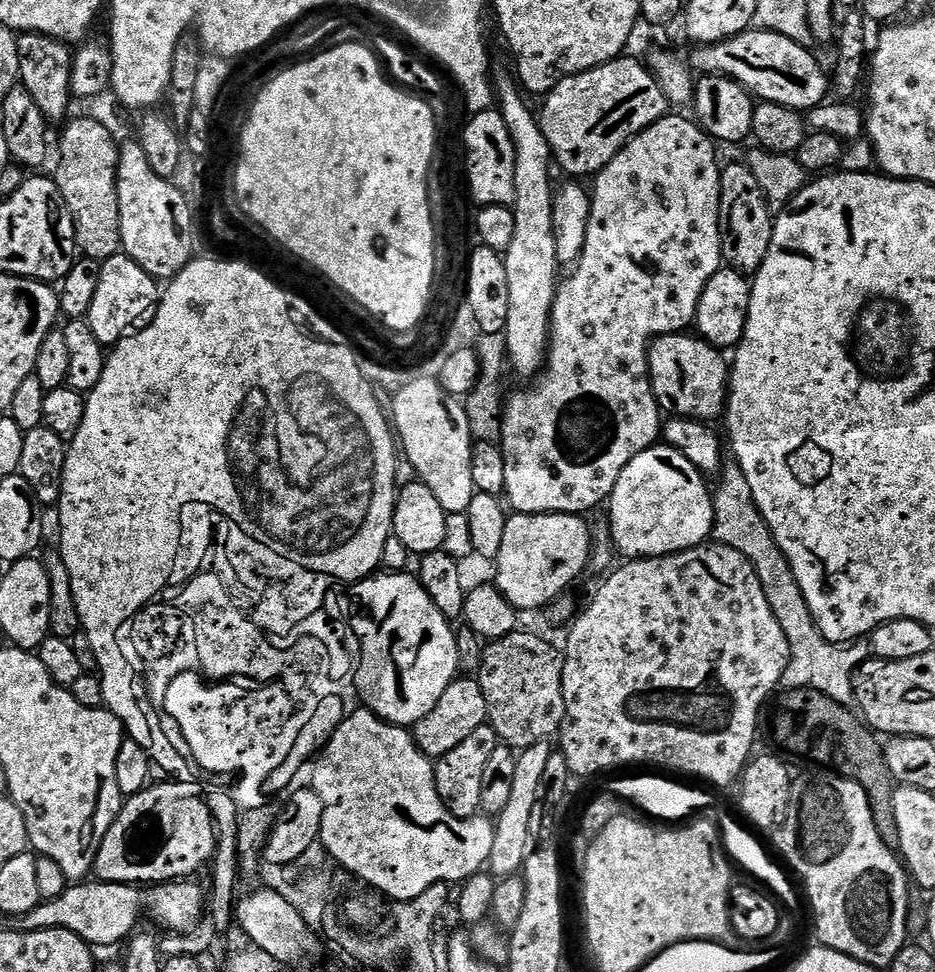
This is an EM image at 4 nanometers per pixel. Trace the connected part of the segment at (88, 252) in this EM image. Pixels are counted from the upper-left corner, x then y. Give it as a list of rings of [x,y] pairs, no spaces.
[[[88,116],[81,120],[71,120],[63,125],[65,128],[60,136],[60,165],[56,168],[54,179],[74,222],[77,249],[87,259],[103,262],[121,251],[118,210],[120,144],[100,120],[91,120]]]

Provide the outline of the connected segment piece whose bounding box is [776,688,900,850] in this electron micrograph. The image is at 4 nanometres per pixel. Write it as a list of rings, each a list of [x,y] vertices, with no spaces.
[[[790,688],[779,693],[780,709],[776,712],[776,740],[780,744],[785,744],[792,752],[800,752],[803,748],[808,748],[808,752],[817,760],[819,767],[824,770],[833,764],[835,771],[848,780],[853,780],[855,784],[860,784],[862,790],[868,796],[870,810],[874,814],[874,826],[878,826],[878,834],[882,842],[893,850],[899,849],[900,835],[898,834],[898,821],[894,819],[894,794],[897,785],[892,779],[890,770],[886,766],[884,757],[884,744],[881,737],[873,732],[863,719],[847,704],[839,704],[826,694],[818,690],[809,688]]]

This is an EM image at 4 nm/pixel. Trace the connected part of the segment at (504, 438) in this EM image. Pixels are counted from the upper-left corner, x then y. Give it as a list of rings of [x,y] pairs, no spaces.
[[[669,114],[662,117],[658,122],[654,122],[646,130],[642,130],[632,139],[626,147],[610,161],[602,171],[596,173],[594,183],[591,185],[590,195],[592,198],[592,209],[590,210],[590,222],[586,226],[586,246],[582,246],[582,254],[580,261],[571,269],[572,272],[568,277],[563,277],[562,283],[557,287],[556,297],[552,303],[552,331],[550,333],[550,343],[548,345],[548,355],[546,363],[542,371],[531,381],[529,388],[524,388],[521,392],[516,392],[507,397],[504,401],[504,421],[502,422],[502,434],[500,435],[500,449],[506,458],[506,490],[504,496],[507,503],[510,505],[513,513],[525,512],[526,514],[550,514],[551,512],[561,512],[562,514],[588,514],[591,508],[596,508],[605,503],[608,497],[611,496],[614,486],[618,482],[618,478],[622,478],[622,470],[626,470],[626,466],[630,466],[630,458],[634,458],[638,454],[642,454],[642,450],[651,448],[657,443],[662,436],[662,409],[659,402],[656,401],[656,395],[652,389],[652,380],[648,376],[648,347],[652,345],[653,340],[657,336],[675,336],[683,333],[685,330],[693,327],[696,319],[696,311],[698,310],[698,302],[702,298],[702,290],[706,290],[706,282],[710,282],[710,278],[715,272],[720,271],[722,267],[722,257],[720,254],[720,170],[722,167],[721,161],[716,161],[716,148],[711,136],[696,123],[695,119],[684,116],[675,116]]]

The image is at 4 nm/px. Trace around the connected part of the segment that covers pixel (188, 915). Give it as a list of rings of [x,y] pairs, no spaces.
[[[76,882],[56,900],[40,903],[30,914],[15,917],[14,924],[21,932],[37,932],[47,928],[65,928],[81,936],[90,946],[97,949],[108,948],[111,944],[123,945],[137,931],[136,923],[140,920],[140,911],[148,912],[148,916],[156,924],[165,924],[169,933],[188,933],[202,919],[206,912],[206,892],[196,882],[165,882],[148,886],[141,890],[130,884],[106,884],[103,882]]]

